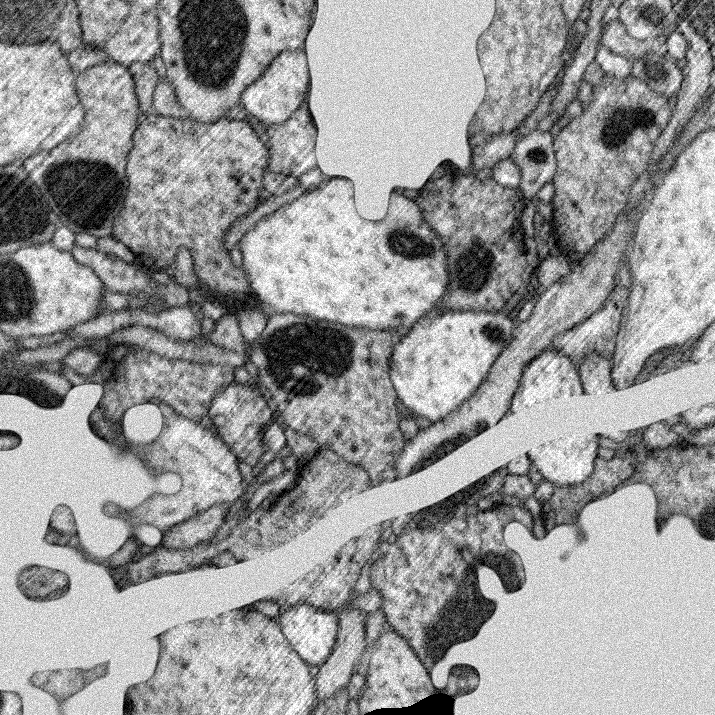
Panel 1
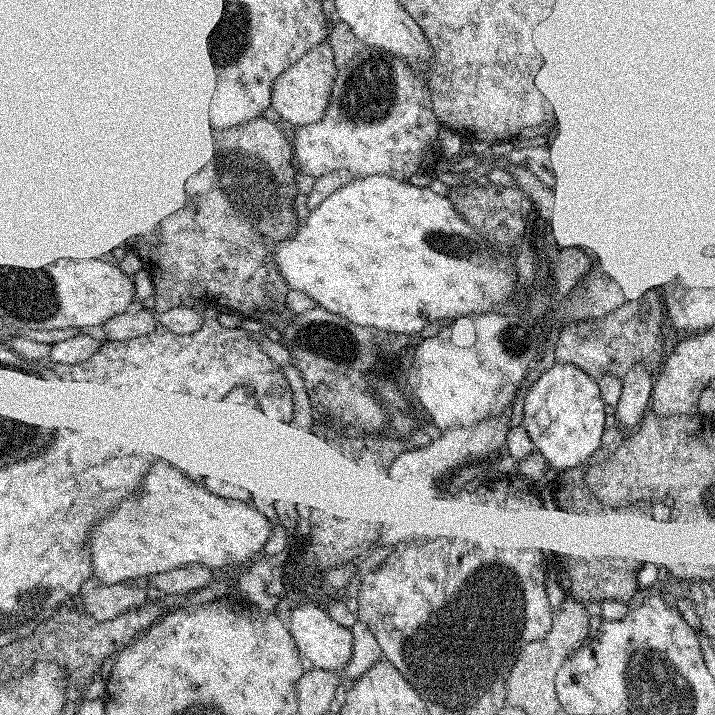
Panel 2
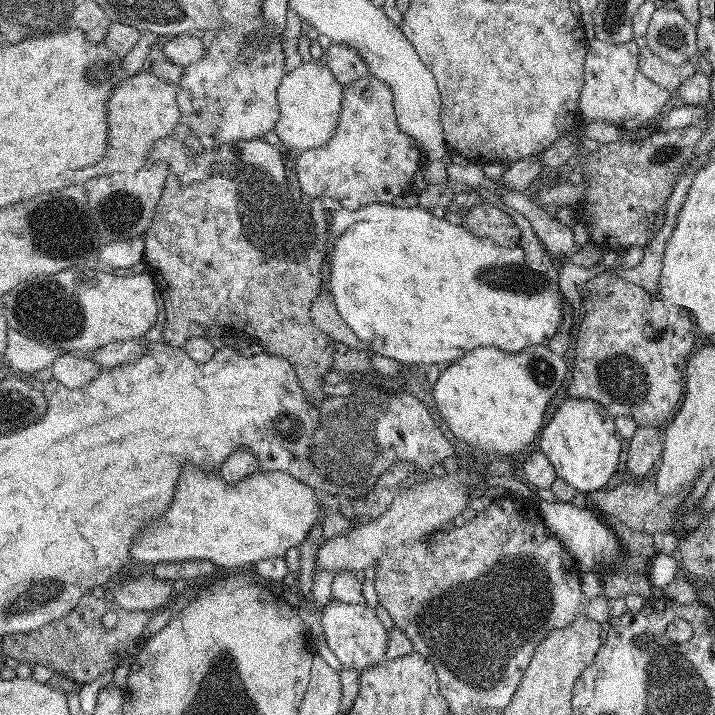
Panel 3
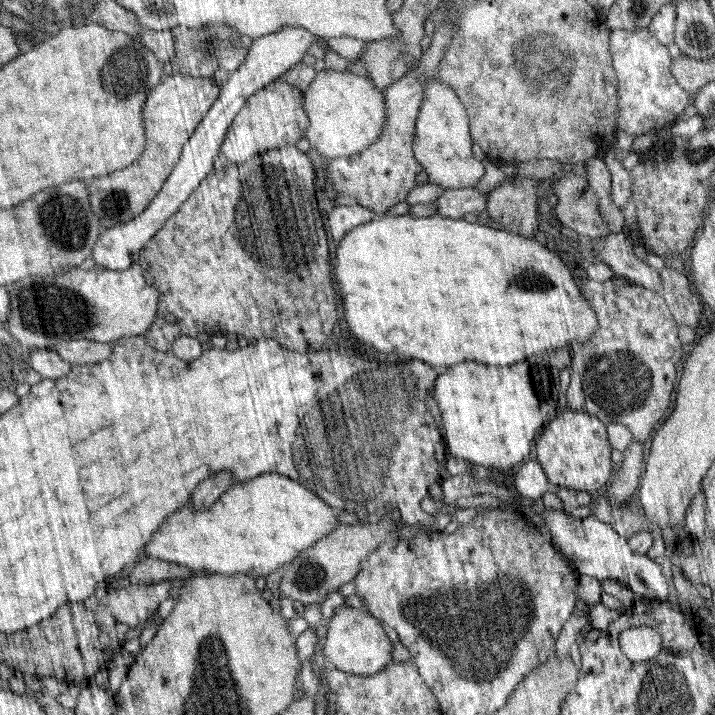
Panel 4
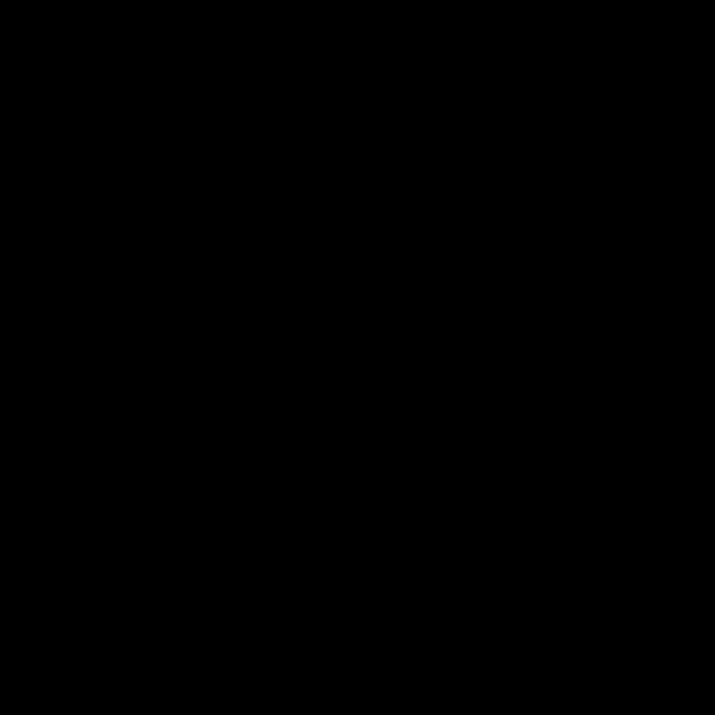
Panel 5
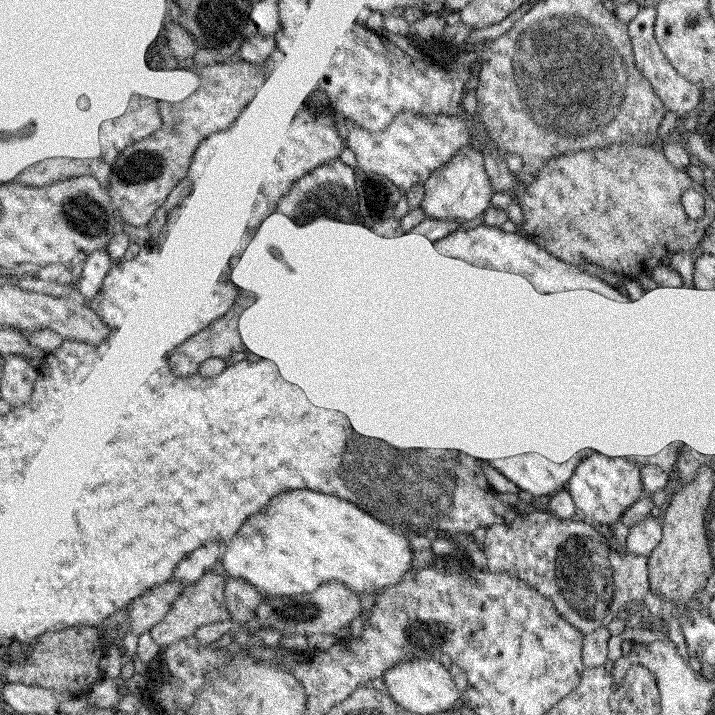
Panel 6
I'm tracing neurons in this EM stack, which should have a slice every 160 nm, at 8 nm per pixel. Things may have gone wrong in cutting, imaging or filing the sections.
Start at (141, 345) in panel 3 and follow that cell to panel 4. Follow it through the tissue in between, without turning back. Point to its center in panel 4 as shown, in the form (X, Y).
(80, 352)

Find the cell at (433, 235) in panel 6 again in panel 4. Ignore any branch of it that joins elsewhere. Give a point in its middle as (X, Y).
(456, 204)

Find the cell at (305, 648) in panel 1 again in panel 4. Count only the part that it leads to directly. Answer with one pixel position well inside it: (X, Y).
(356, 644)

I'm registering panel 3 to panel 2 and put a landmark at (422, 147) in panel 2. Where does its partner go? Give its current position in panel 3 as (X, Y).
(404, 165)

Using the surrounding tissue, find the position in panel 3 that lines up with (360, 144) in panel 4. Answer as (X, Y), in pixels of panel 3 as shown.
(346, 141)

